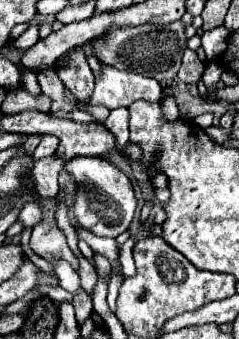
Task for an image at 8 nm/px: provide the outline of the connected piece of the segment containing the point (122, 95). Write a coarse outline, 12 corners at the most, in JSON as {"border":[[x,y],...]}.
{"border":[[100,63],[90,105],[158,101],[158,81]]}

